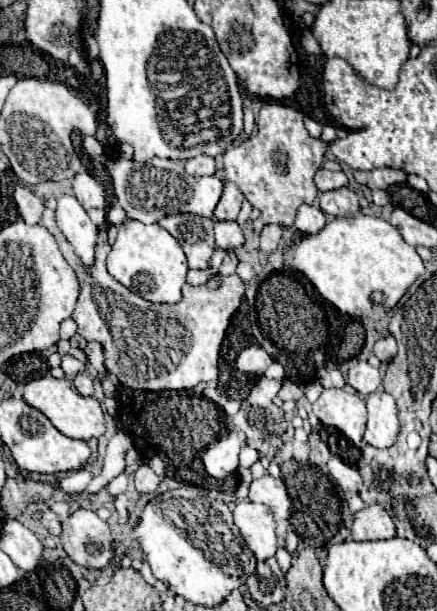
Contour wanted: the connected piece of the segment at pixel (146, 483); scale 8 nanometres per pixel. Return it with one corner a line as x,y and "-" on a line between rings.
142,466
136,474
134,474
134,482
136,482
136,490
140,494
152,494
158,490
160,486
160,478
154,474
154,470
150,466

